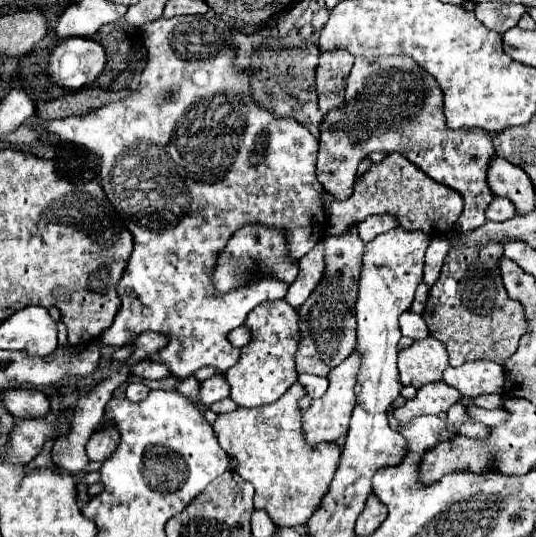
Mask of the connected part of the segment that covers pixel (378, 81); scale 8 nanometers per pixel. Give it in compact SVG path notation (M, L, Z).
M406 54L356 58L342 108L330 110L320 124L318 182L336 194L338 200L346 200L360 160L372 152L406 152L406 158L430 178L460 192L464 196L464 212L458 218L462 232L480 228L486 222L484 212L494 200L486 180L488 164L496 154L492 138L482 128L450 130L440 112L440 86L436 78Z

